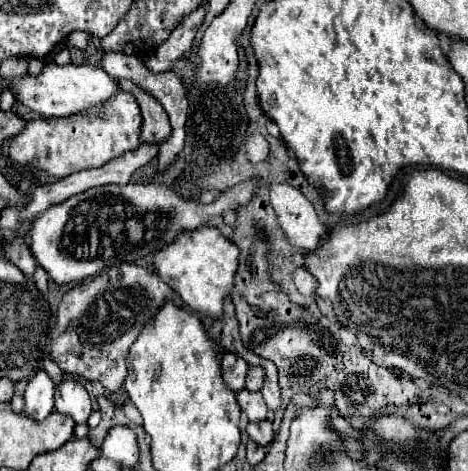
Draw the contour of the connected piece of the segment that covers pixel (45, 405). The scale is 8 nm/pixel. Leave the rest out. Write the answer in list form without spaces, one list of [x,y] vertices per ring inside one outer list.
[[[39,371],[25,389],[23,413],[35,421],[43,421],[53,411],[53,393],[55,393],[53,381],[45,371]]]

